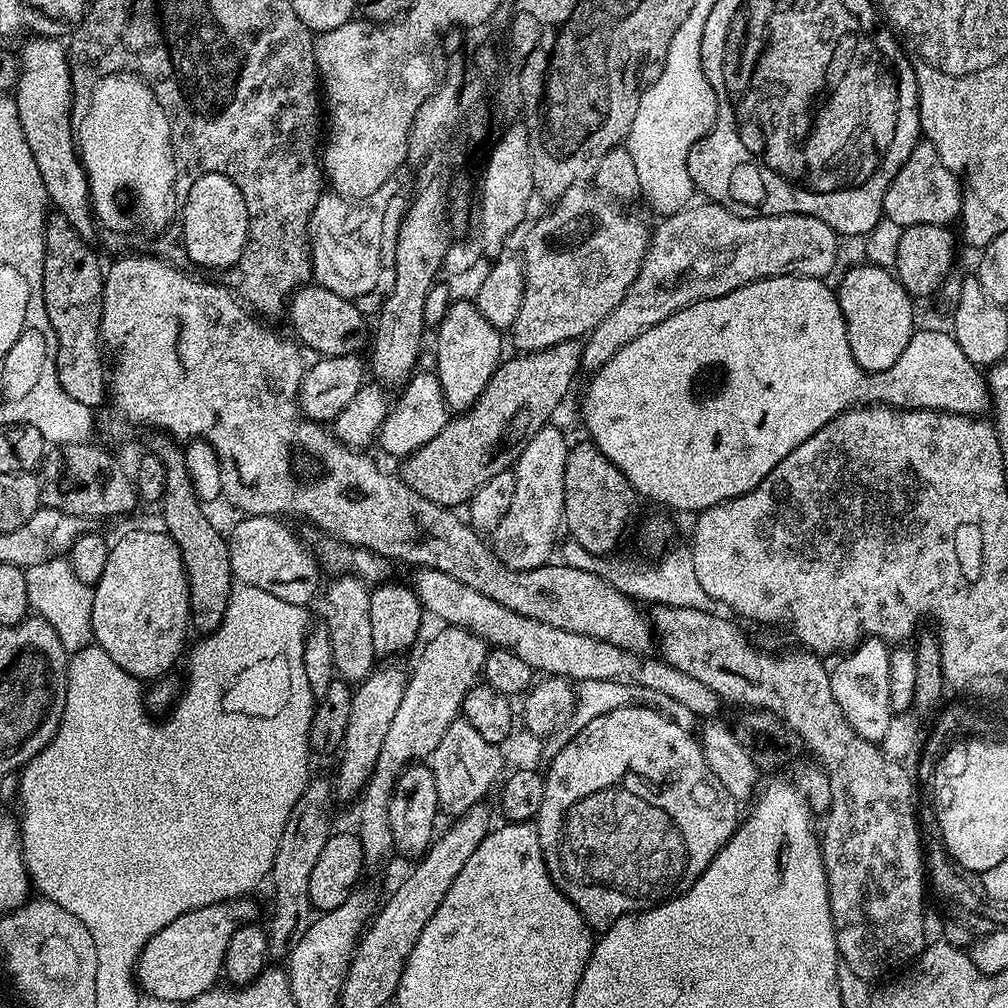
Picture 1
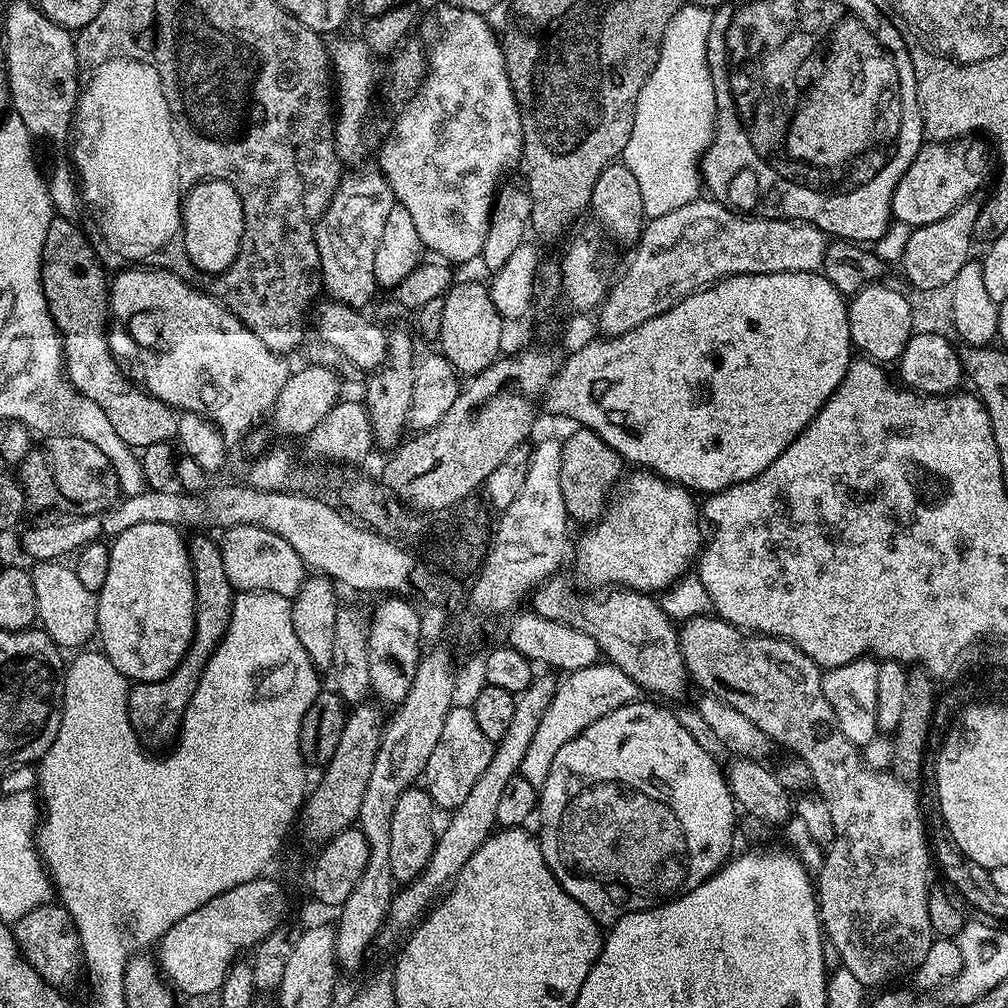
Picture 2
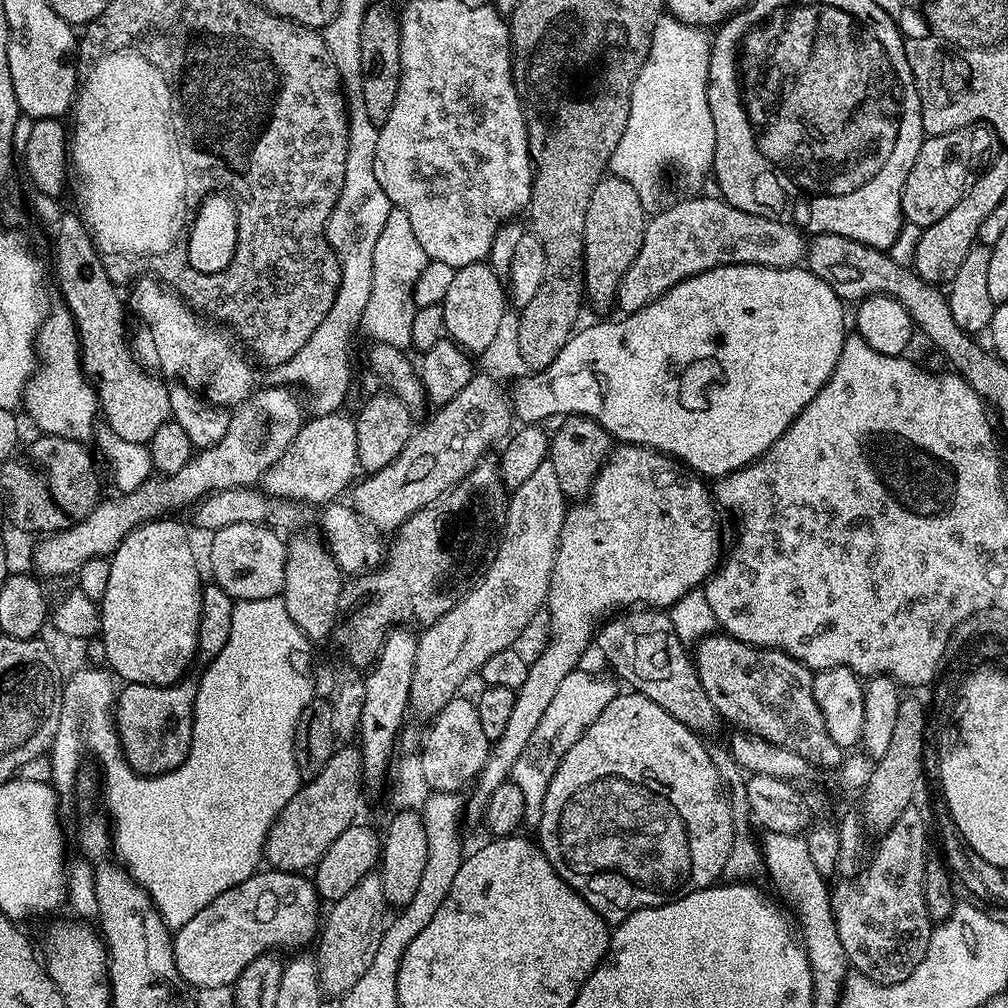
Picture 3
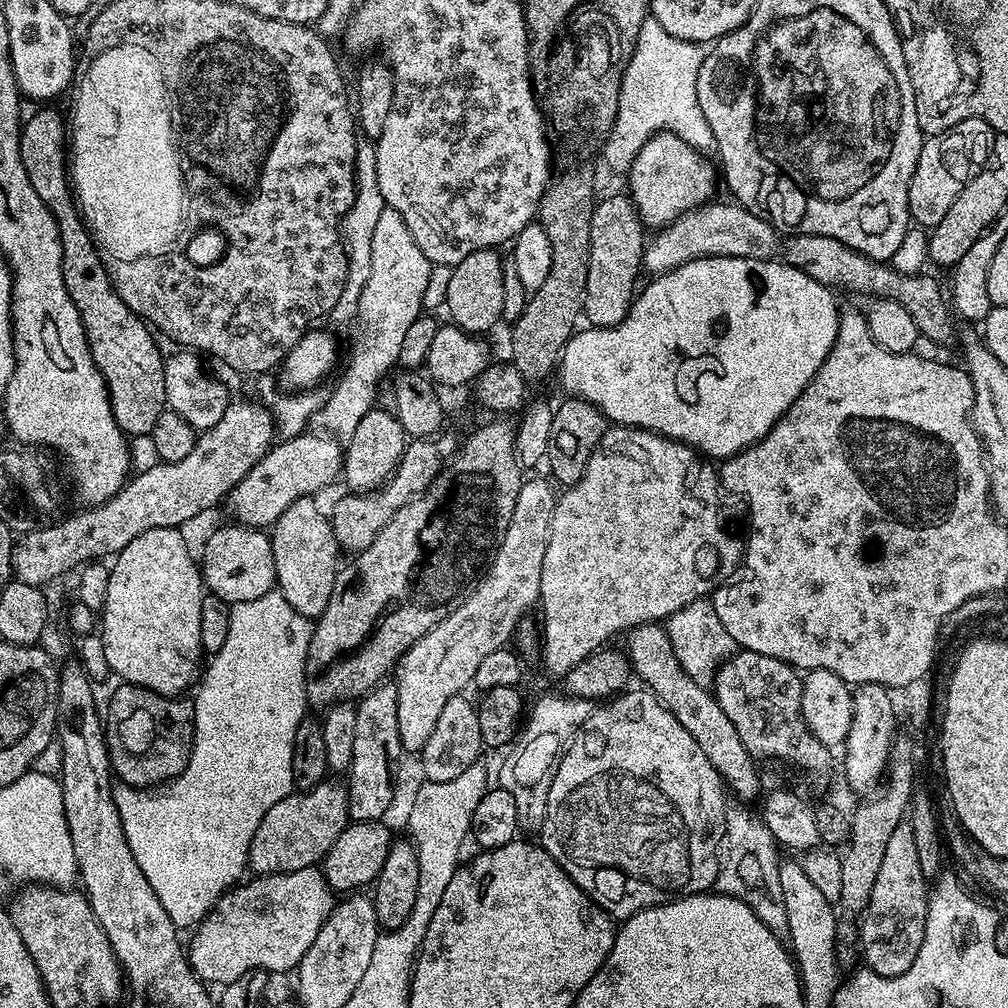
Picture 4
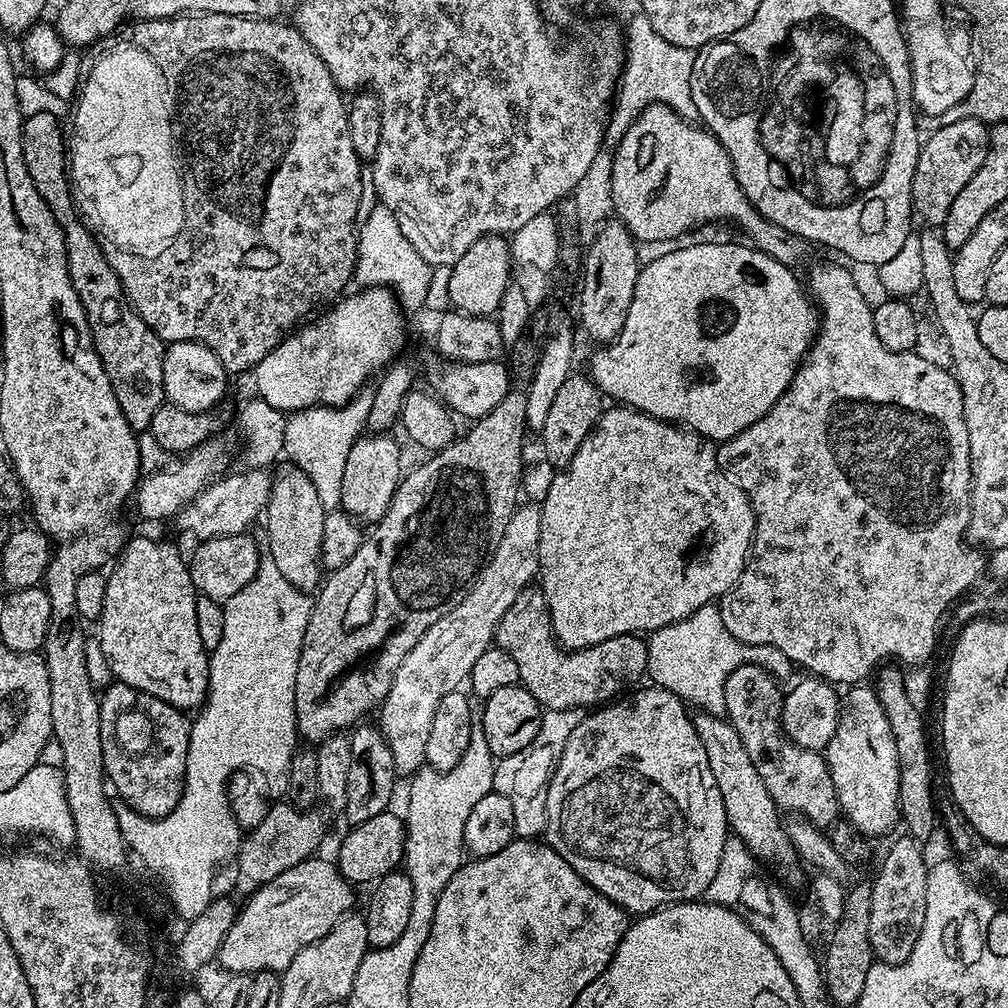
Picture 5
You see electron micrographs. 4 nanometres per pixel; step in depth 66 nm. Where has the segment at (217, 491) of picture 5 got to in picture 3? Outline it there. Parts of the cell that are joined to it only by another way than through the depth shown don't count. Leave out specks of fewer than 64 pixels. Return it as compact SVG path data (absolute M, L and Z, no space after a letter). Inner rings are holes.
M336 411L305 419L294 442L286 446L282 458L274 462L262 477L263 491L277 500L290 500L305 506L327 506L349 491L358 473L358 434L351 415Z

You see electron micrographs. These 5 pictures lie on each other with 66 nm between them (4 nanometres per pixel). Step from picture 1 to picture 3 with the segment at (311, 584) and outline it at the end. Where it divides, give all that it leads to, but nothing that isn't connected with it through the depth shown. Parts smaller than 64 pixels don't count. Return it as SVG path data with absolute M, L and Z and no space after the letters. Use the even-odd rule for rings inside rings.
M238 522L234 526L222 526L210 536L212 545L208 548L208 564L212 567L211 579L222 590L226 590L226 594L236 602L279 597L284 591L286 558L288 557L285 541L283 539L280 541L280 536L281 533L277 529L263 524Z

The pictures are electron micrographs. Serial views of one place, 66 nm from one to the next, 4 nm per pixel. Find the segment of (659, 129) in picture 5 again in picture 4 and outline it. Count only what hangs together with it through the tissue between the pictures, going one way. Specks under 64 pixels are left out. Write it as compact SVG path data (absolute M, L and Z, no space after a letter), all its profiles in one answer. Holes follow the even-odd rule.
M672 132L656 133L638 150L626 173L627 191L636 205L636 213L649 229L665 228L682 214L701 208L715 197L712 195L716 192L716 180L718 184L718 168L704 156L707 155L701 149L690 146ZM805 232L789 235L783 241L782 260L790 267L802 270L819 284L825 284L827 288L841 288L844 292L857 292L860 296L893 300L906 306L910 318L914 318L914 326L925 341L928 339L936 344L948 344L952 340L953 317L950 315L945 293L944 296L940 293L940 286L932 276L900 273L891 263L871 260L866 254L838 242L838 238Z

